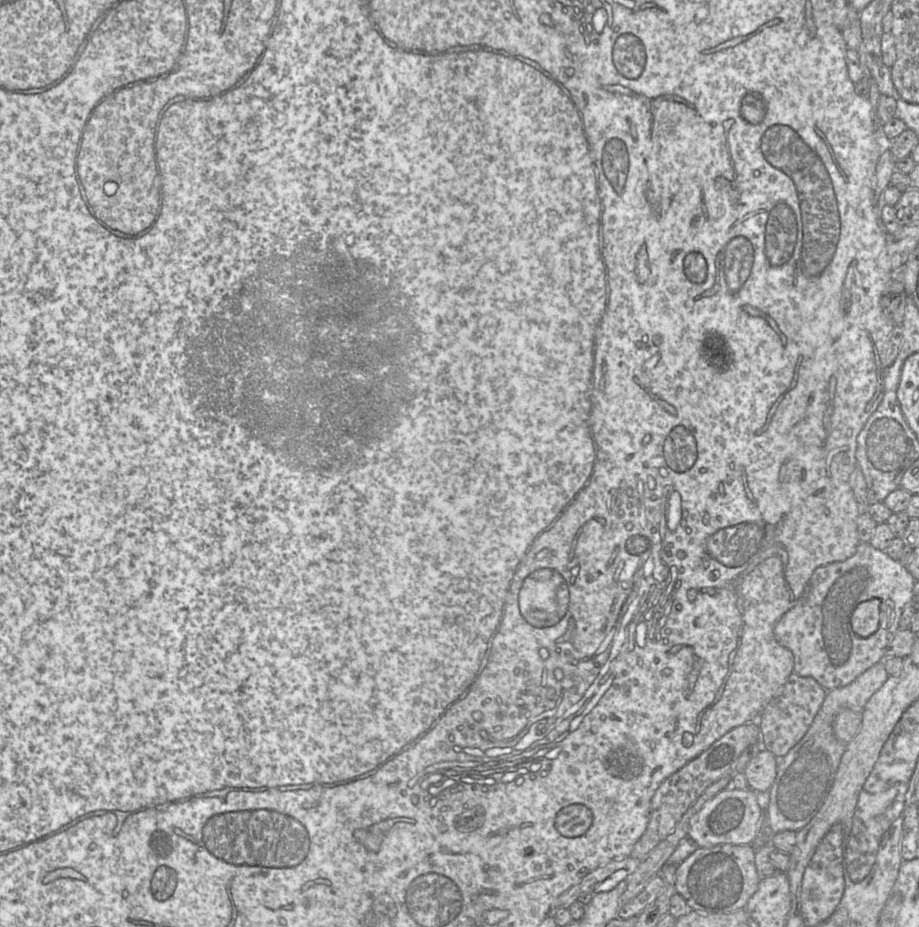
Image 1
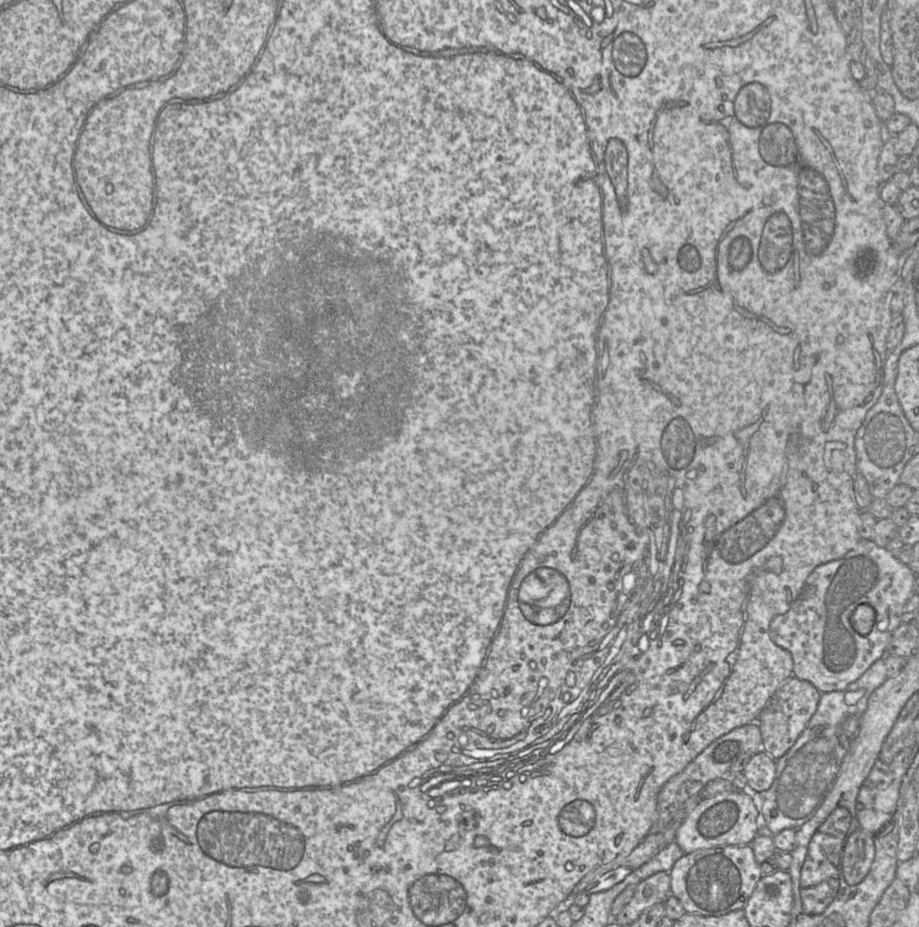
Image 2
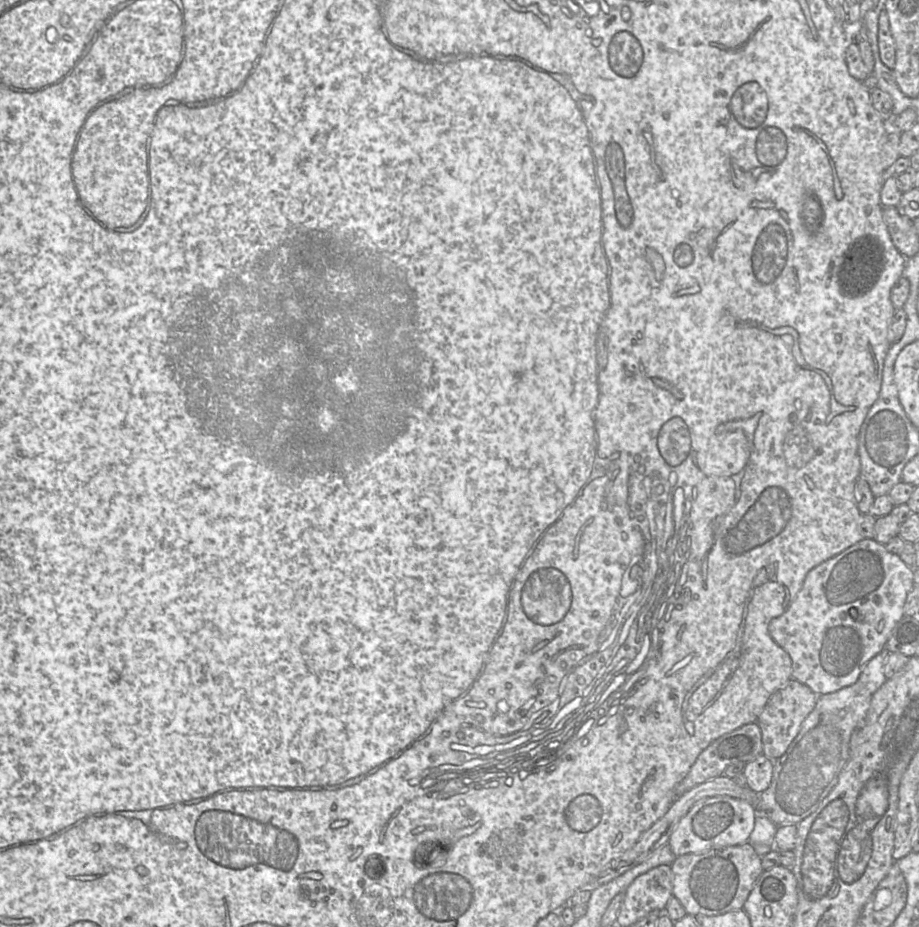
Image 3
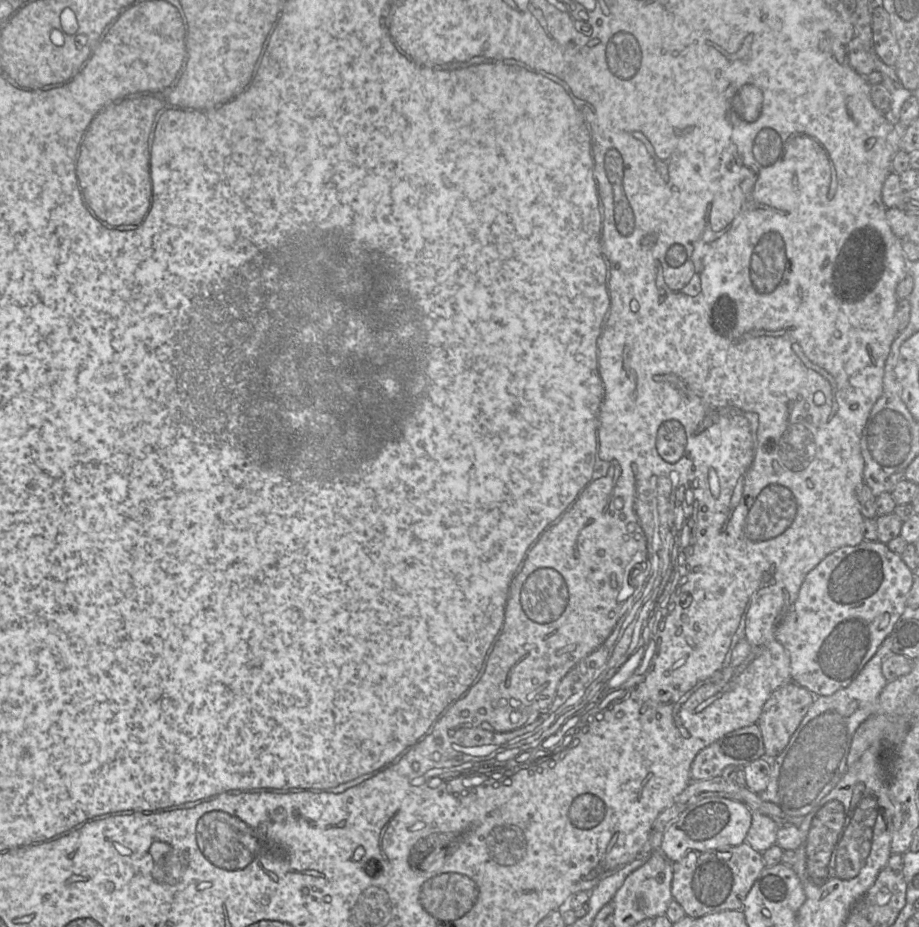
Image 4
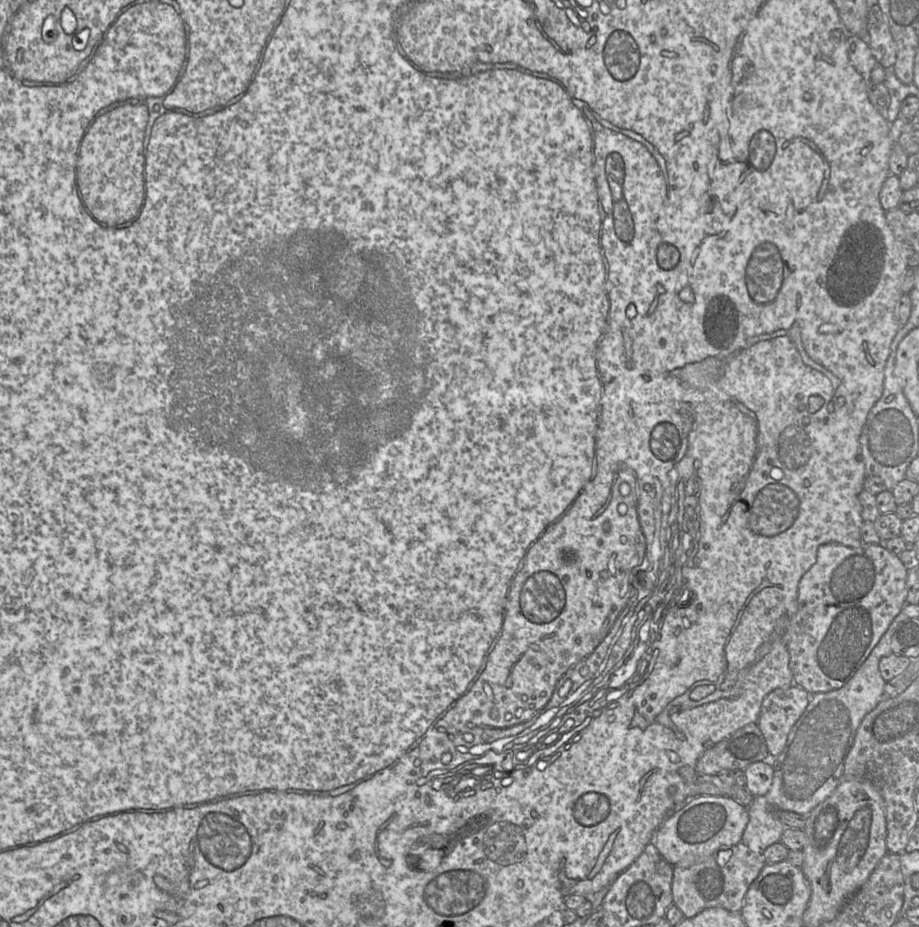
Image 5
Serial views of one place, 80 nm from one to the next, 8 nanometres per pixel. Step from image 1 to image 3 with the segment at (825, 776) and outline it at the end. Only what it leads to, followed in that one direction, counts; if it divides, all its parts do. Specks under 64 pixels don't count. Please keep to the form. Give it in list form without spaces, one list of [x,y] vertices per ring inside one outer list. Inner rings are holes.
[[[883,649],[863,669],[855,683],[835,692],[818,695],[814,709],[803,721],[786,752],[773,760],[769,787],[759,794],[755,825],[748,842],[775,847],[778,826],[798,824],[828,796],[849,759],[852,733],[863,723],[873,694],[887,680],[884,665],[890,652]]]

